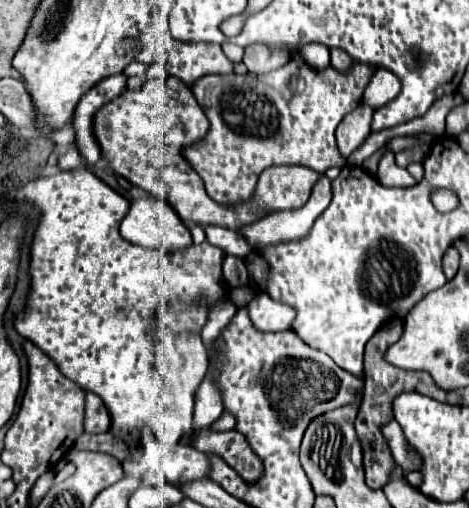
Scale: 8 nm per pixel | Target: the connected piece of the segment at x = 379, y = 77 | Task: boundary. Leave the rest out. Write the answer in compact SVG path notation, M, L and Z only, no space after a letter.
M377 69L365 87L363 93L363 103L369 105L371 109L379 109L393 101L401 93L401 81L395 77L395 73L387 69Z

